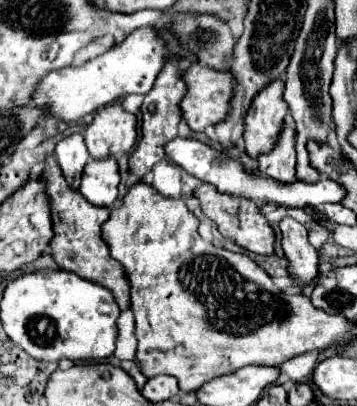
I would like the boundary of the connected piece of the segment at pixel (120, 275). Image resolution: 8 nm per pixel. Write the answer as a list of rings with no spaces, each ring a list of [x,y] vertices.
[[[52,155],[46,159],[46,169],[42,171],[42,177],[46,181],[46,193],[52,199],[50,207],[52,207],[54,237],[50,241],[50,249],[54,261],[58,263],[60,269],[74,271],[80,277],[102,283],[106,289],[112,291],[116,303],[120,305],[120,311],[126,311],[130,307],[130,283],[126,279],[124,267],[110,257],[110,249],[100,235],[100,227],[108,219],[110,209],[94,207],[92,203],[84,201],[84,197],[78,191],[72,191],[64,181],[64,175],[60,173],[60,167]]]

